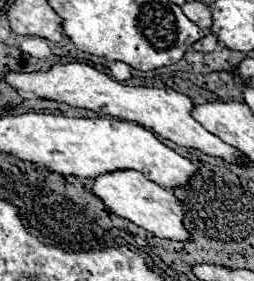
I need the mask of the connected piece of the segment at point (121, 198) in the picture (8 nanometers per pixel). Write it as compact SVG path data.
M119 170L119 172L105 172L93 180L93 194L103 200L103 204L121 218L131 220L139 228L169 240L189 240L189 232L183 228L183 208L179 206L177 198L169 188L163 188L151 180L147 180L141 172L135 170Z

